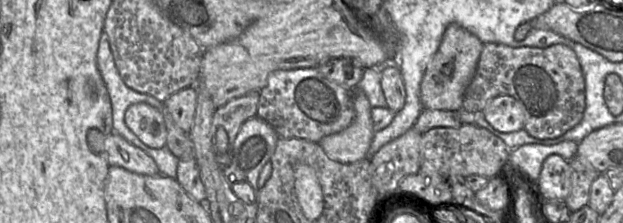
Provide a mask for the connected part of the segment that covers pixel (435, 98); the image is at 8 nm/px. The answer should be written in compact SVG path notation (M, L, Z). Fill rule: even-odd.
M450 24L442 37L436 53L427 64L420 86L423 109L459 111L465 92L471 83L484 44L475 35L458 24Z

